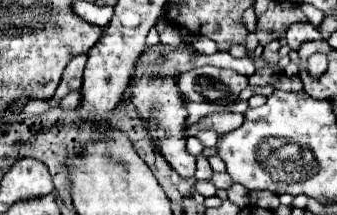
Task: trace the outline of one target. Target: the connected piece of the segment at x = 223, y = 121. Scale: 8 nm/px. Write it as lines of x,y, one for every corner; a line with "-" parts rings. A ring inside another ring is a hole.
210,113
210,115
202,117
196,125
186,129
185,134
189,136
194,135
198,129
212,129
218,135
224,135
228,131
238,129
242,123
244,123
244,115
240,115
240,113

